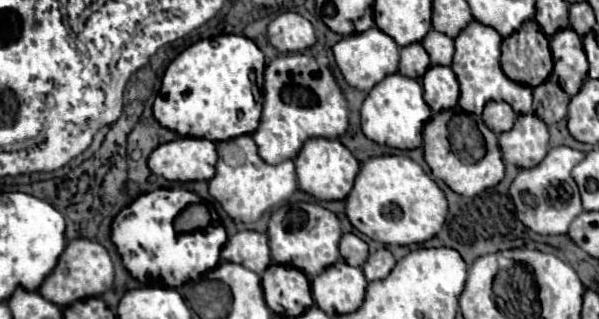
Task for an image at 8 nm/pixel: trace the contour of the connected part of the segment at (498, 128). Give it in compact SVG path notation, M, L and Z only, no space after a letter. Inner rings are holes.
M489 101L489 105L483 109L483 121L489 125L489 129L493 129L493 133L499 135L513 127L515 113L505 101Z

